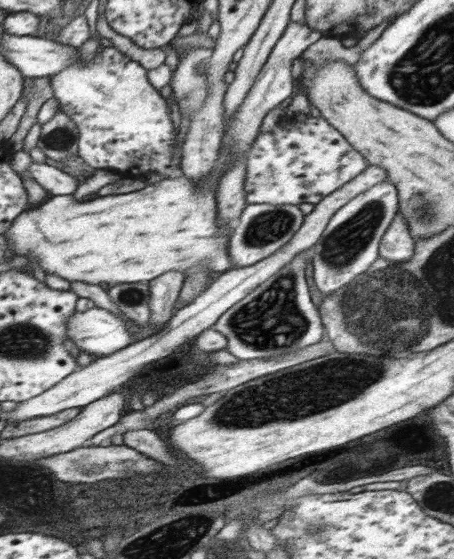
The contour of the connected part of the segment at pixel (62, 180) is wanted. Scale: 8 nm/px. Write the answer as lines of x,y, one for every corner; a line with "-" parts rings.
41,161
31,162
28,172
37,181
37,184
40,184
53,196
73,194
80,185
77,177
73,177
65,171

